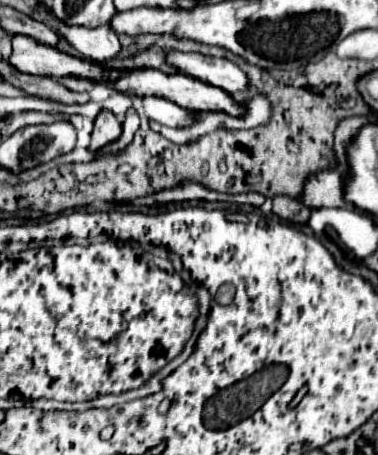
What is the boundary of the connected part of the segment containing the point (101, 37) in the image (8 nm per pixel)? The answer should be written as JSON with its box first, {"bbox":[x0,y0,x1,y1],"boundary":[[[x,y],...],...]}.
{"bbox":[60,24,120,62],"boundary":[[[60,24],[62,36],[68,40],[70,46],[74,46],[84,56],[106,62],[120,54],[120,42],[118,36],[110,30],[110,26],[98,26],[98,28],[84,28],[84,26],[66,26]]]}

